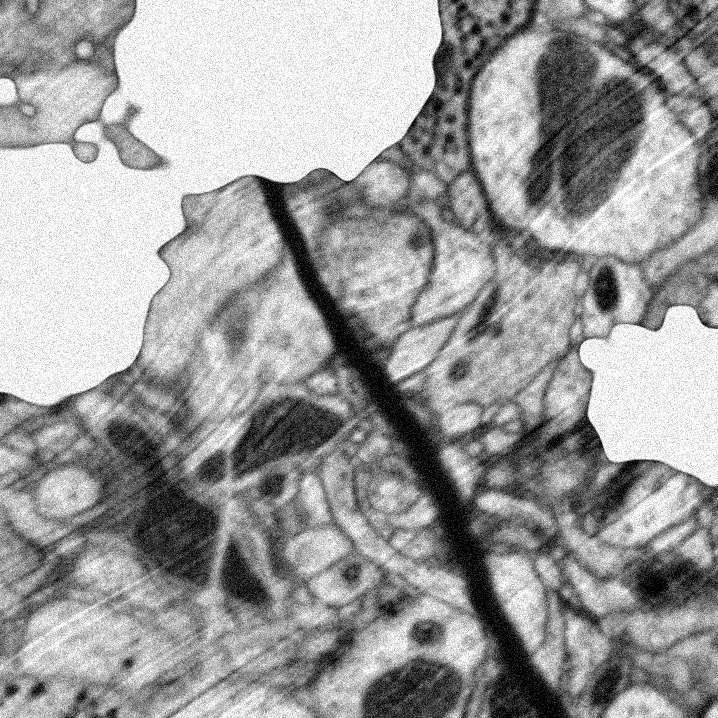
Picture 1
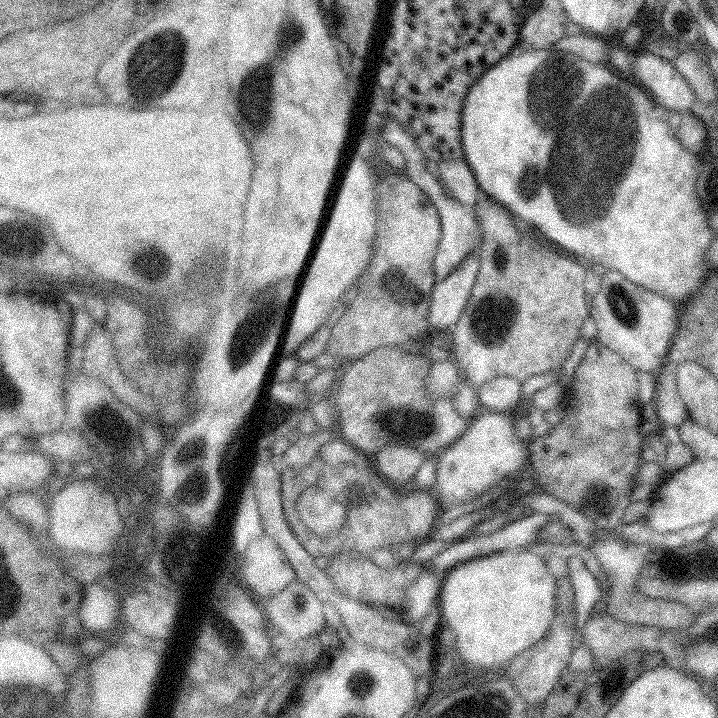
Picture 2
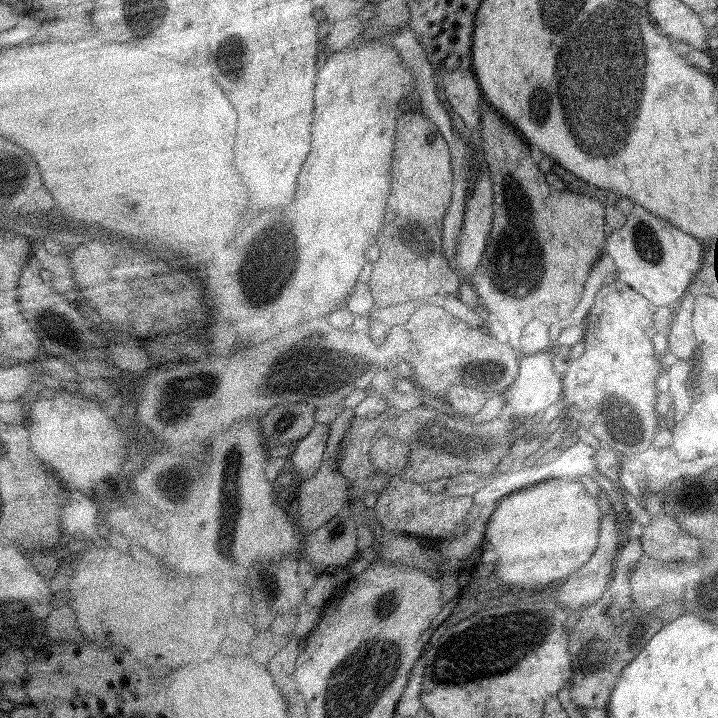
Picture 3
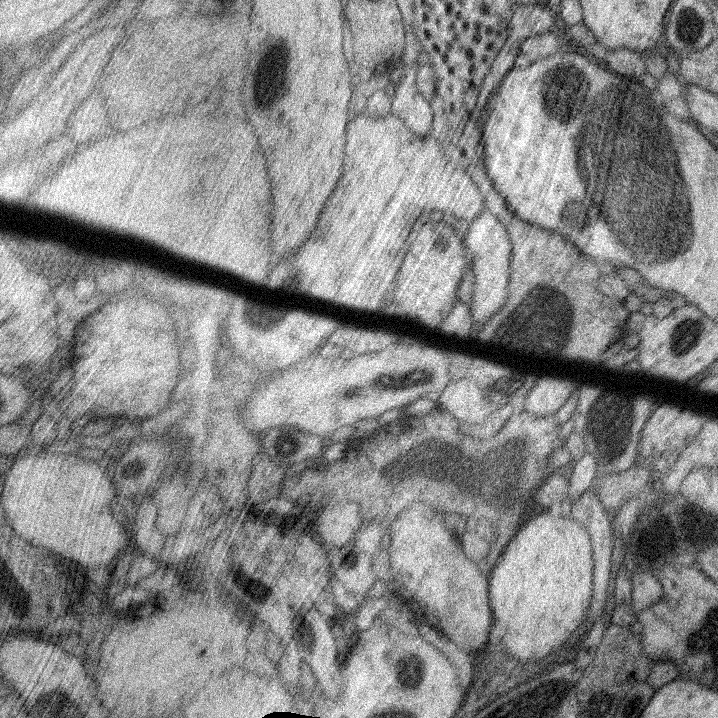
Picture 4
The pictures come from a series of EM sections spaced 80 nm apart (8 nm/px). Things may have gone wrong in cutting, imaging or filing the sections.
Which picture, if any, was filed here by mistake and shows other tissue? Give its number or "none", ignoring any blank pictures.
none

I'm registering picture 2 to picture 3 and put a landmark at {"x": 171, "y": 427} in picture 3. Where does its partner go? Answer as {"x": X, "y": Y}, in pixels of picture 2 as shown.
{"x": 177, "y": 508}

